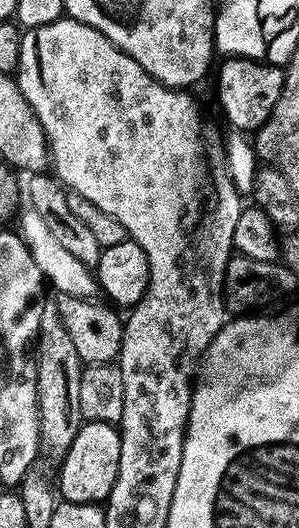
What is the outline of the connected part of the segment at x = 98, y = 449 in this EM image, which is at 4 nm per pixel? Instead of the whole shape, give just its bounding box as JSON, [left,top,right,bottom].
[58,421,122,504]

